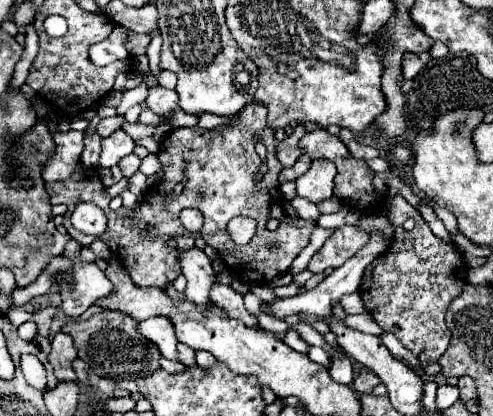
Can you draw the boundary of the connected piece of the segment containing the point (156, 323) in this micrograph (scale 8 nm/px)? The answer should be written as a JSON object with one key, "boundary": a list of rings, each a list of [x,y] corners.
{"boundary":[[[154,316],[148,320],[140,322],[140,334],[154,342],[158,350],[162,352],[164,358],[178,362],[178,350],[176,350],[176,334],[174,334],[174,324],[166,316]]]}

